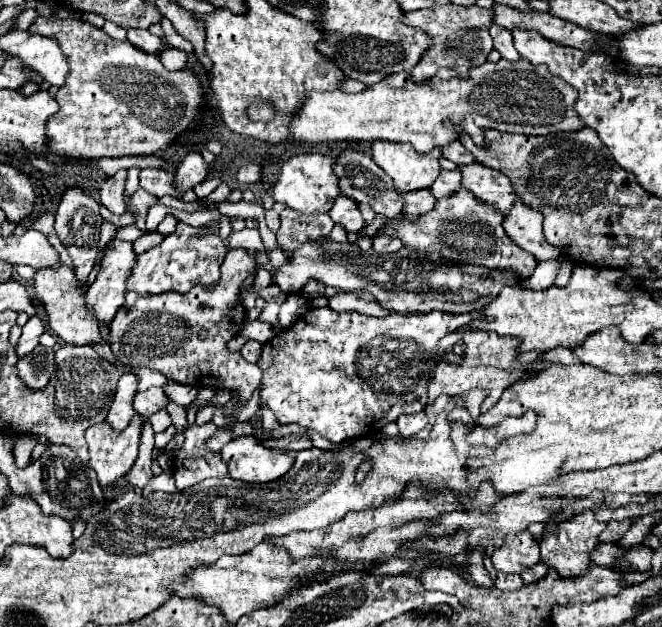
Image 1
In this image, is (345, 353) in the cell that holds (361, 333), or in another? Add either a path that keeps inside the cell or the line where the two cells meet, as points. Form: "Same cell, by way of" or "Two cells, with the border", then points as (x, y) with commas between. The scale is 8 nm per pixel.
Same cell, by way of (352, 343)

